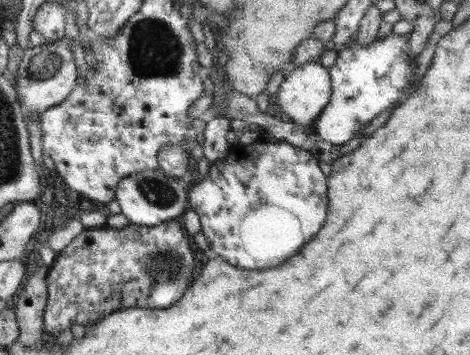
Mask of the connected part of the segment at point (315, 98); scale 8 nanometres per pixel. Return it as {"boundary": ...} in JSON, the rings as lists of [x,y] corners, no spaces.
{"boundary":[[[318,60],[289,67],[284,74],[284,81],[280,84],[276,101],[281,107],[280,113],[288,114],[294,124],[312,127],[325,106],[332,100],[332,93],[332,75],[329,68],[324,67]]]}

